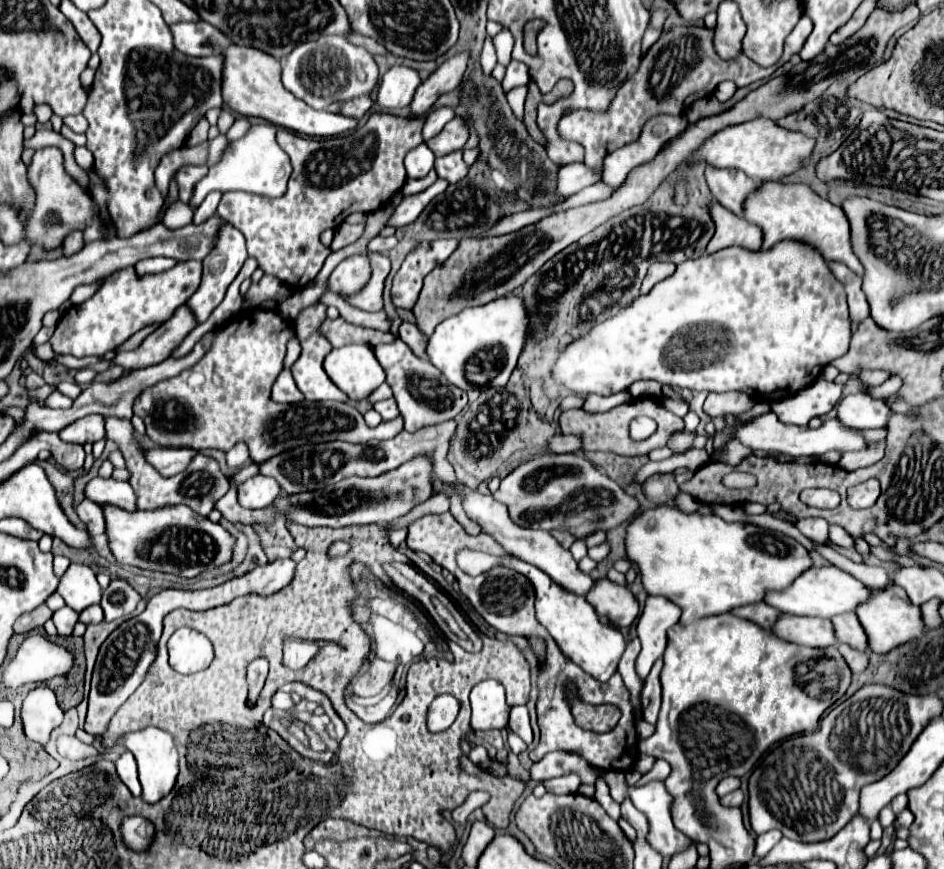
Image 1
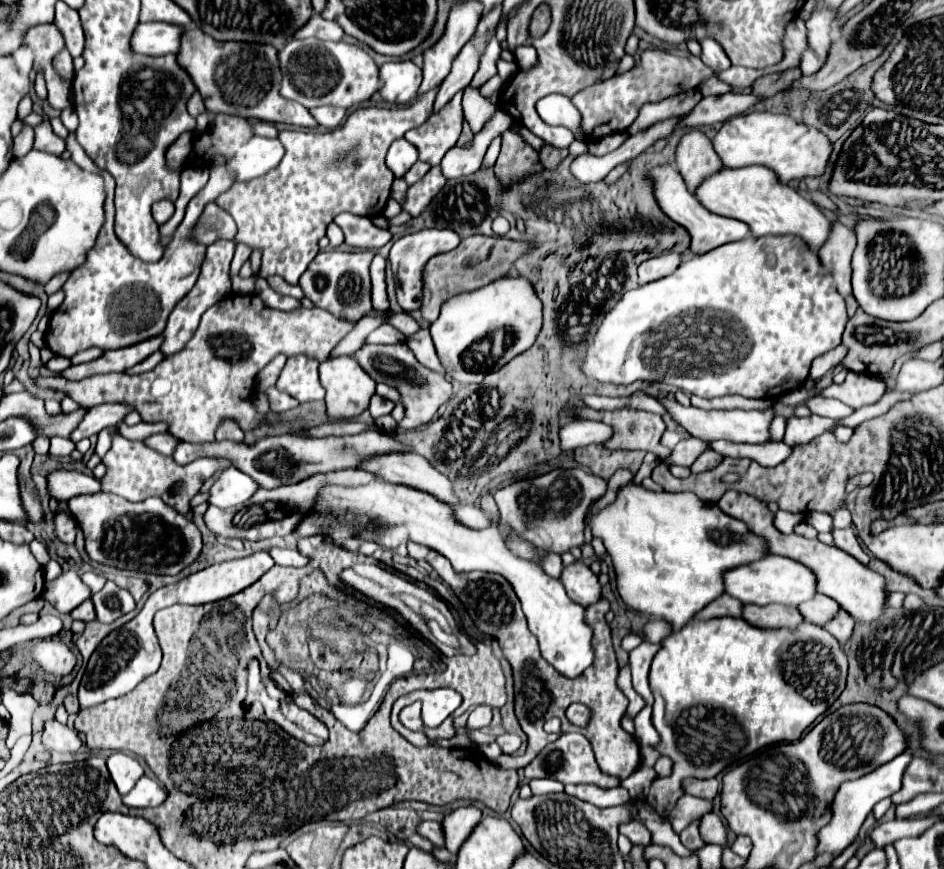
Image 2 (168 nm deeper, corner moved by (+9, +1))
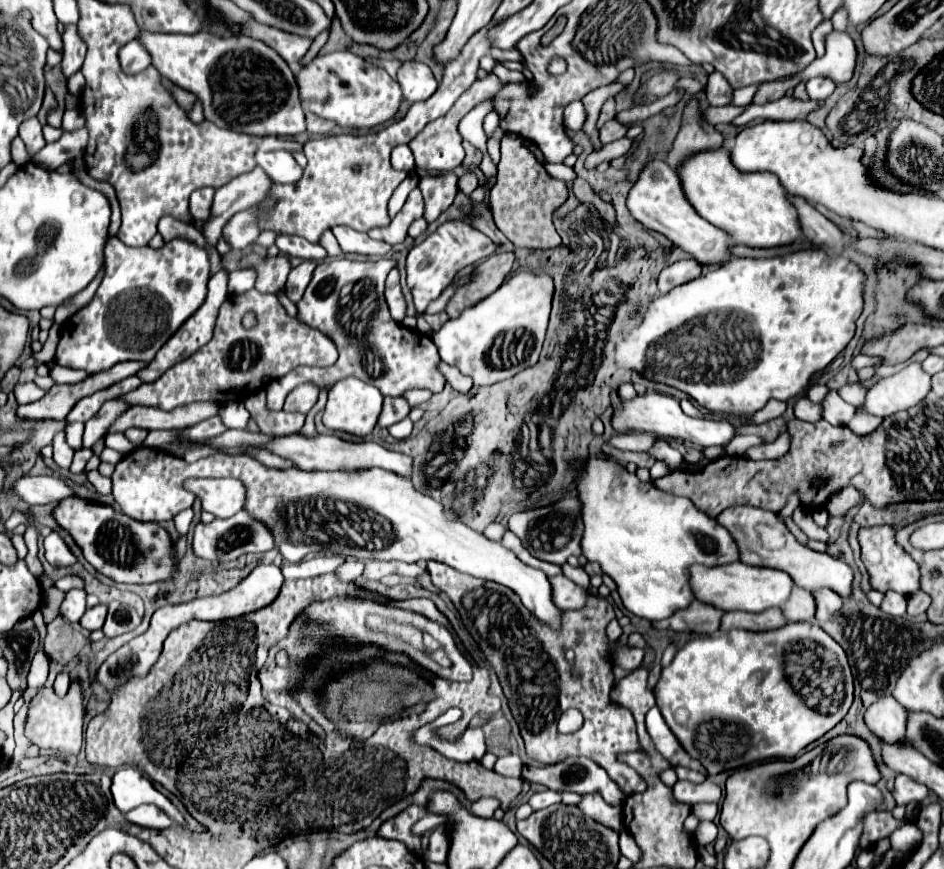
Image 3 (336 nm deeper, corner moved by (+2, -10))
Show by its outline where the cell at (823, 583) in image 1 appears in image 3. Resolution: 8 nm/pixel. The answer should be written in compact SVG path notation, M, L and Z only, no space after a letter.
M731 563L731 565L719 565L719 567L703 567L693 565L691 567L691 587L695 587L695 597L703 603L711 603L717 609L725 611L753 611L761 613L769 607L781 607L785 605L787 597L791 595L791 589L795 583L791 577L779 569L769 567L751 567L743 563Z

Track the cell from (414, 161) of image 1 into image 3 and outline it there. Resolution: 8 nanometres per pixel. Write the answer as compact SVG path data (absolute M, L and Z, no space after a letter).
M399 145L399 147L393 149L391 165L393 165L393 169L405 171L405 173L415 171L415 159L413 159L413 153L411 153L409 145Z

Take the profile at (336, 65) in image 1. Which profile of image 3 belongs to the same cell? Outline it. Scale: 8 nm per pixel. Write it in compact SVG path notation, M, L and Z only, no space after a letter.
M351 51L317 55L311 63L295 73L299 85L299 101L305 113L315 113L323 119L333 119L341 127L371 129L385 123L399 109L403 95L395 79L387 71L367 63Z

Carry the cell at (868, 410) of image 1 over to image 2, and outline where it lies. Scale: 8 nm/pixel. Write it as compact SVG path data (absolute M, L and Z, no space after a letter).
M812 396L804 402L804 406L818 416L830 416L830 418L846 418L852 414L852 408L842 404L840 400L834 398L822 398L822 396Z

